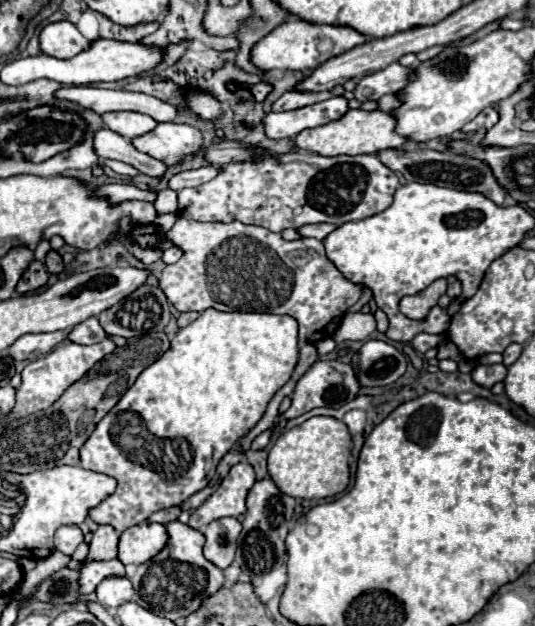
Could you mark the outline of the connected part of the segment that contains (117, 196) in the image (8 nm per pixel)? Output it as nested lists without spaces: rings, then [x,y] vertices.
[[[132,183],[102,185],[102,187],[98,187],[98,189],[96,189],[96,195],[98,195],[98,197],[108,197],[108,201],[110,201],[110,203],[132,201],[132,199],[154,203],[154,199],[156,199],[156,195],[154,195],[154,193],[144,191],[144,189],[138,189],[138,187],[136,187],[136,185],[132,185]]]

